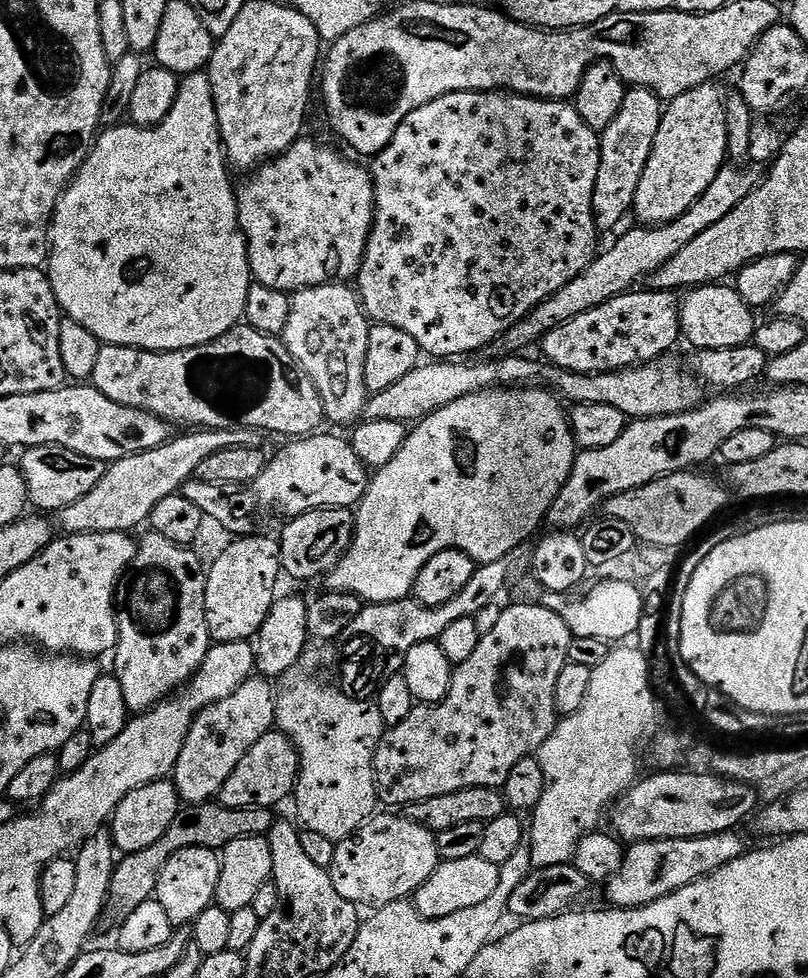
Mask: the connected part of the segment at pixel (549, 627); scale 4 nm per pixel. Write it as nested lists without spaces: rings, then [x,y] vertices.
[[[512,604],[508,609],[500,612],[498,622],[489,632],[481,635],[478,642],[478,650],[474,650],[471,658],[466,658],[453,671],[452,685],[448,691],[448,696],[441,704],[420,704],[413,707],[412,713],[400,724],[393,724],[384,733],[380,740],[380,745],[376,751],[376,782],[381,793],[388,795],[388,800],[392,804],[417,804],[426,798],[438,798],[442,794],[454,794],[467,788],[494,788],[503,789],[505,782],[510,778],[514,766],[518,762],[529,759],[533,754],[539,753],[544,747],[544,743],[552,737],[558,723],[558,713],[556,710],[556,692],[560,689],[558,682],[564,667],[570,662],[569,654],[573,642],[570,626],[564,621],[563,615],[552,608],[543,608],[540,604]]]

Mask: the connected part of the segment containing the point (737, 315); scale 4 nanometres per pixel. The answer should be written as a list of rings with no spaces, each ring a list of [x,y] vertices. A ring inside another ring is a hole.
[[[724,282],[705,284],[691,289],[687,296],[688,301],[685,299],[682,304],[682,336],[693,344],[693,349],[733,348],[749,343],[755,337],[757,313],[744,301],[742,294],[736,292],[735,287]]]

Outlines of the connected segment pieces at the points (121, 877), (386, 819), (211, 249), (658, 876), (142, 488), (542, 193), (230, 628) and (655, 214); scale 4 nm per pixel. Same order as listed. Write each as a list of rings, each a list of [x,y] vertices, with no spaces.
[[[209,802],[185,811],[177,816],[176,821],[150,846],[141,852],[127,853],[119,859],[116,865],[111,888],[108,891],[107,902],[101,916],[101,927],[108,930],[118,930],[125,924],[143,902],[153,899],[156,883],[164,863],[178,850],[183,848],[215,848],[224,849],[227,844],[238,838],[247,836],[268,836],[274,827],[273,809],[270,808],[227,808],[219,802]]]
[[[404,814],[380,815],[373,815],[355,836],[337,843],[336,861],[330,869],[334,890],[338,890],[342,898],[357,906],[376,904],[372,906],[377,909],[408,900],[442,863],[437,833]]]
[[[207,71],[194,72],[180,81],[178,98],[160,124],[152,128],[141,128],[139,124],[121,122],[108,126],[97,135],[89,154],[76,171],[75,179],[65,188],[56,203],[50,229],[50,259],[46,271],[60,311],[65,317],[81,324],[90,334],[99,338],[101,345],[117,344],[127,348],[141,348],[147,352],[177,352],[194,346],[202,346],[226,334],[244,320],[246,300],[254,283],[248,239],[240,224],[238,192],[232,189],[232,176],[228,173],[230,161],[226,155],[220,135],[220,115],[216,109],[216,92],[212,89],[212,78]]]
[[[739,831],[719,832],[698,838],[677,840],[641,840],[627,849],[624,868],[607,881],[606,888],[613,896],[615,907],[640,908],[652,904],[664,896],[690,886],[716,870],[739,859],[746,852],[744,840]]]
[[[190,430],[184,435],[173,435],[162,446],[115,461],[90,494],[60,509],[58,519],[63,531],[73,536],[83,532],[131,533],[139,524],[147,525],[154,506],[158,506],[162,498],[177,495],[184,484],[199,473],[202,462],[206,462],[210,454],[241,443],[241,433],[236,430]]]
[[[501,90],[499,92],[451,92],[437,100],[431,100],[426,106],[422,106],[418,110],[414,110],[414,114],[410,114],[402,122],[402,126],[398,126],[398,130],[394,134],[394,138],[390,141],[383,152],[375,157],[374,163],[371,165],[370,171],[376,186],[376,218],[372,223],[372,233],[368,235],[368,245],[364,251],[364,260],[360,264],[358,273],[358,291],[361,301],[364,305],[365,312],[377,324],[385,324],[386,326],[398,326],[398,330],[406,330],[406,334],[410,334],[410,338],[414,338],[414,342],[418,342],[421,353],[430,355],[432,358],[464,358],[467,352],[476,352],[479,348],[484,348],[487,344],[495,345],[497,341],[508,335],[508,331],[514,325],[523,320],[525,316],[529,316],[543,300],[550,298],[558,290],[562,290],[564,286],[570,282],[574,282],[574,278],[578,278],[584,270],[596,261],[598,255],[598,247],[596,248],[596,228],[598,229],[598,217],[596,215],[596,183],[598,182],[598,166],[600,165],[600,136],[593,130],[586,121],[580,117],[575,103],[565,102],[563,100],[545,100],[538,96],[526,96],[522,92],[514,92],[511,90]]]
[[[244,534],[236,540],[207,569],[208,586],[206,588],[206,610],[208,611],[208,629],[213,641],[229,644],[235,640],[251,641],[264,627],[272,607],[276,605],[278,593],[276,587],[280,584],[280,576],[284,572],[284,563],[280,557],[279,539],[268,536],[252,536]]]
[[[709,82],[690,90],[686,94],[676,96],[665,107],[662,126],[658,130],[658,138],[654,142],[654,150],[650,162],[646,166],[646,174],[642,174],[642,182],[638,186],[638,194],[634,205],[635,215],[640,215],[641,221],[649,225],[668,224],[677,220],[682,213],[690,210],[694,202],[706,194],[706,190],[714,182],[721,168],[725,167],[729,159],[728,146],[728,104],[724,100],[724,92],[719,83]]]

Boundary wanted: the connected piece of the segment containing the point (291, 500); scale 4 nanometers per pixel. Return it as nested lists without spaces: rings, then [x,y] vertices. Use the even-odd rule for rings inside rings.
[[[313,434],[305,438],[288,442],[277,456],[273,455],[268,462],[268,468],[261,474],[254,485],[256,500],[264,508],[277,512],[283,518],[301,516],[319,508],[355,509],[368,493],[370,470],[360,460],[351,443],[340,436],[320,436]]]

